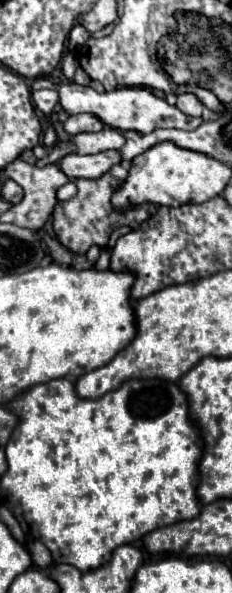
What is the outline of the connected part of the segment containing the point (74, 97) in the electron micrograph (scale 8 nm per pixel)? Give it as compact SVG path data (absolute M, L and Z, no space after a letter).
M62 83L60 89L60 105L70 113L92 113L102 119L104 125L110 125L118 131L138 131L138 133L152 133L158 127L176 127L176 129L196 129L202 119L184 115L176 105L166 103L166 99L156 97L146 87L120 87L110 93L96 93L92 87L82 87L78 83Z

